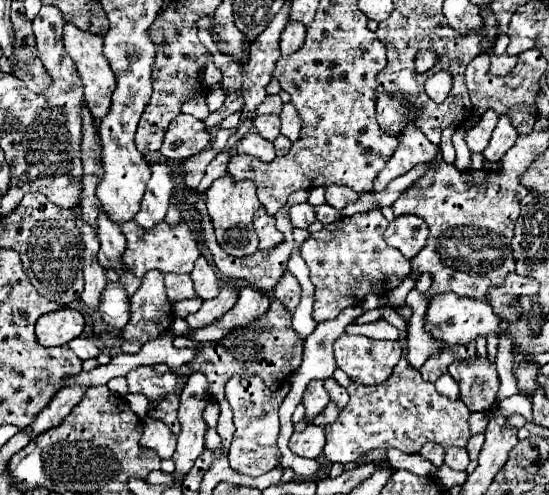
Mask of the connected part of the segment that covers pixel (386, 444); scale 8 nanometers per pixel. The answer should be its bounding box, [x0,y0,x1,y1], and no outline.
[324,307,470,463]

